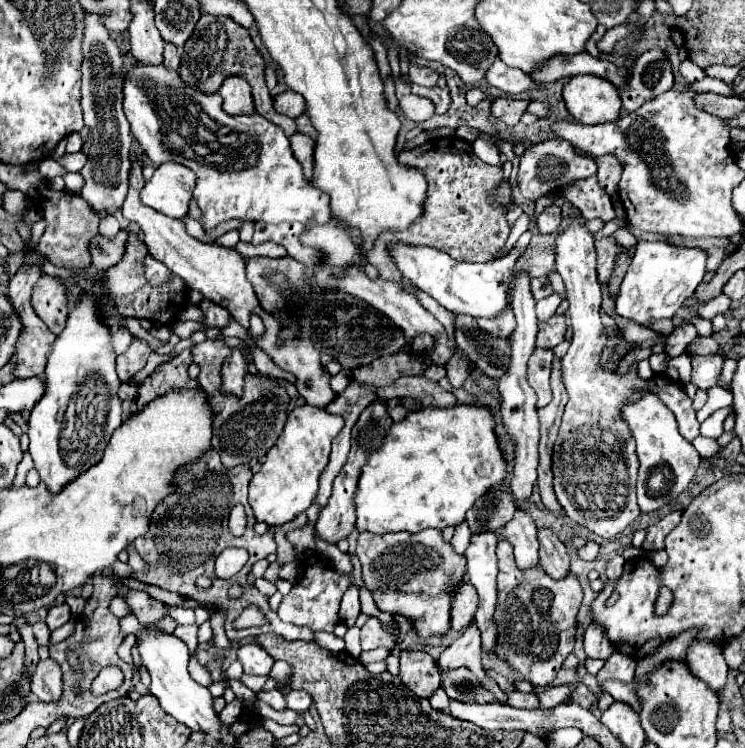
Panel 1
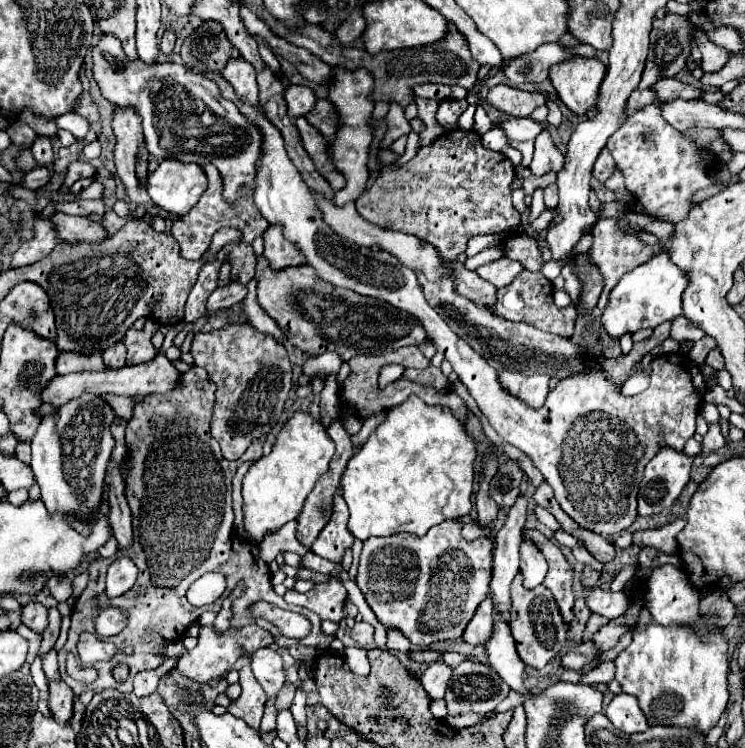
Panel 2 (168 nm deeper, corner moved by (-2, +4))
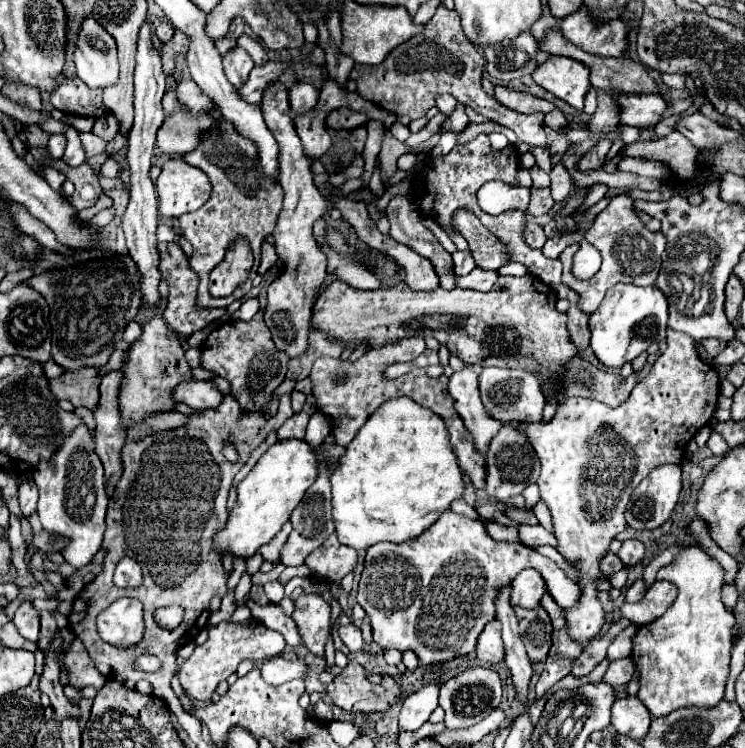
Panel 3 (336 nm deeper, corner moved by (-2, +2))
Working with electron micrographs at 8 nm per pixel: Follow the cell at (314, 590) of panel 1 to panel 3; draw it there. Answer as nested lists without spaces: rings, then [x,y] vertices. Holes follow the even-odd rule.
[[[302,593],[294,601],[292,619],[304,639],[308,651],[316,657],[326,657],[326,641],[332,639],[332,609],[318,593]]]

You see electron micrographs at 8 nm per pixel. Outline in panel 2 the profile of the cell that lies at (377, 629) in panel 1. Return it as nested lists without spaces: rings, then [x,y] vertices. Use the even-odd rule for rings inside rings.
[[[358,621],[358,623],[350,629],[350,635],[352,635],[352,639],[356,641],[358,647],[362,647],[362,649],[372,649],[372,647],[374,647],[374,629],[372,629],[370,623]]]

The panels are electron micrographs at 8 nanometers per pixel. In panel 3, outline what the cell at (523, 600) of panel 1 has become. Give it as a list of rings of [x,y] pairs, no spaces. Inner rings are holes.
[[[538,605],[536,609],[514,607],[520,621],[520,635],[526,645],[526,653],[532,663],[544,663],[552,643],[552,621],[548,613]]]

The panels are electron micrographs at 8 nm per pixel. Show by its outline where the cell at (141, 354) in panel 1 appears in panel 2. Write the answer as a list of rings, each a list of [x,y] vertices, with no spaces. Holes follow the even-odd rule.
[[[58,353],[56,357],[56,373],[76,373],[76,371],[102,371],[102,357],[94,353],[94,357],[82,357],[76,353]]]

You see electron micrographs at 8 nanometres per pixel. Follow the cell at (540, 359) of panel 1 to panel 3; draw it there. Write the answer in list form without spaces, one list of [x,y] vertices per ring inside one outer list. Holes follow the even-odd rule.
[[[488,367],[480,375],[480,397],[486,411],[502,421],[540,421],[546,397],[542,395],[542,385],[538,377],[530,371],[514,371],[514,369],[498,369]]]

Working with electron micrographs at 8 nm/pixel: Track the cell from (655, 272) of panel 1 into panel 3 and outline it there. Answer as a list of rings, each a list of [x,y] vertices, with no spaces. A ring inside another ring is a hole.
[[[618,283],[606,293],[600,307],[590,315],[590,345],[606,367],[622,367],[626,361],[632,361],[642,351],[646,351],[650,343],[660,343],[666,339],[666,323],[668,301],[656,285],[638,287]]]

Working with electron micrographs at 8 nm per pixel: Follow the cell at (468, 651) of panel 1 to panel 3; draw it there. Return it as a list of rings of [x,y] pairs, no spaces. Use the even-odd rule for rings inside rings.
[[[424,683],[416,693],[408,695],[400,711],[400,731],[420,729],[438,707],[438,693],[440,689],[436,683]]]

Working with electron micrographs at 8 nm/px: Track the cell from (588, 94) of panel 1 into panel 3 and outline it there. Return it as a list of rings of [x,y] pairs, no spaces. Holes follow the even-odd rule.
[[[550,57],[532,73],[532,77],[540,87],[578,111],[584,109],[584,95],[592,89],[590,69],[568,57]]]

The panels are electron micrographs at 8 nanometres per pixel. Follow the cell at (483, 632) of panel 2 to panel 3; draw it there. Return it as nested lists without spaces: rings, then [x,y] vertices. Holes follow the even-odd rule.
[[[496,619],[486,623],[482,635],[478,637],[476,657],[480,661],[488,661],[488,663],[498,663],[504,659],[504,645],[500,639],[500,623]]]

